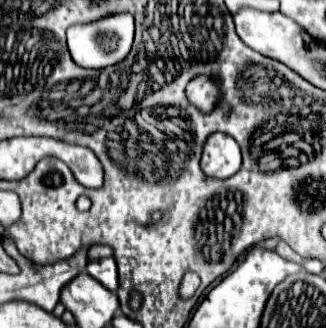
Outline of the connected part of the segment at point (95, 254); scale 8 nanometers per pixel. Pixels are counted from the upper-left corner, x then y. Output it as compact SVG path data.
M93 245L88 251L88 262L110 257L114 250L107 245Z

